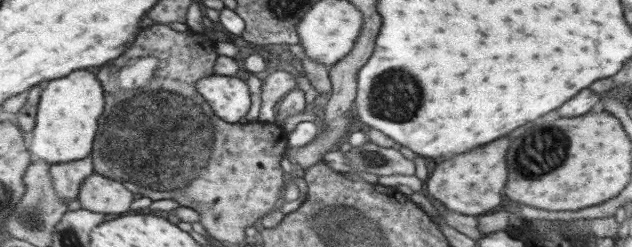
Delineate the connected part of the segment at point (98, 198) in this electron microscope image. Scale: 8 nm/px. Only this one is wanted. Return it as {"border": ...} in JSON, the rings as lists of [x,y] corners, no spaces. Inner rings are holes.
{"border":[[[91,174],[79,186],[77,200],[81,209],[101,214],[123,214],[133,202],[133,194],[123,184]]]}

